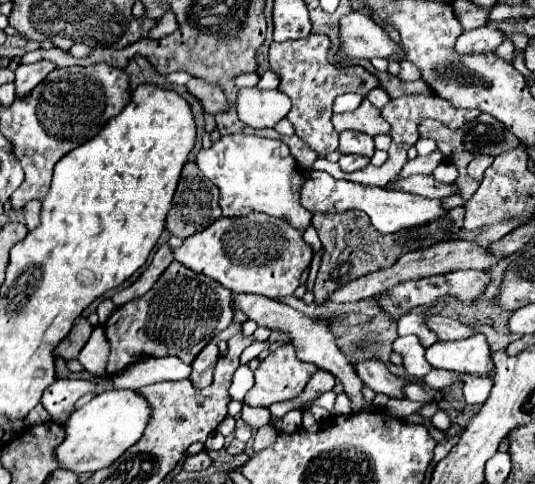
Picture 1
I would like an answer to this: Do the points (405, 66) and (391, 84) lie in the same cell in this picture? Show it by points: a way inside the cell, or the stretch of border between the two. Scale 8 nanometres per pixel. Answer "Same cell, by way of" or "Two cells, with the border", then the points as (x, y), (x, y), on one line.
Two cells, with the border (396, 76), (396, 78), (399, 78), (401, 81), (408, 82), (413, 82), (420, 79)

